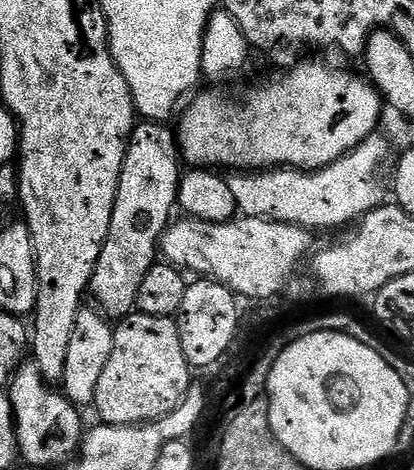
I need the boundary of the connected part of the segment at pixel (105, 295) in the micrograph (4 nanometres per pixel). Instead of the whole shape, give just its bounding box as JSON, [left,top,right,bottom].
[89,121,181,320]

